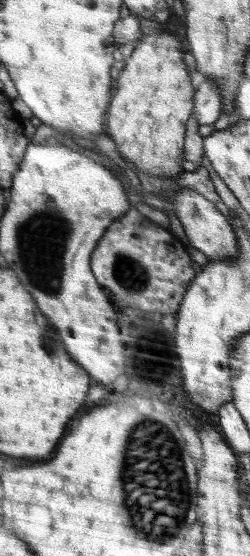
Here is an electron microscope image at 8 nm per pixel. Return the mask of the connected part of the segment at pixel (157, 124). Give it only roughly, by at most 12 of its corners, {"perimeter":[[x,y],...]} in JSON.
{"perimeter":[[179,39],[137,43],[109,110],[111,140],[176,176],[195,108]]}

